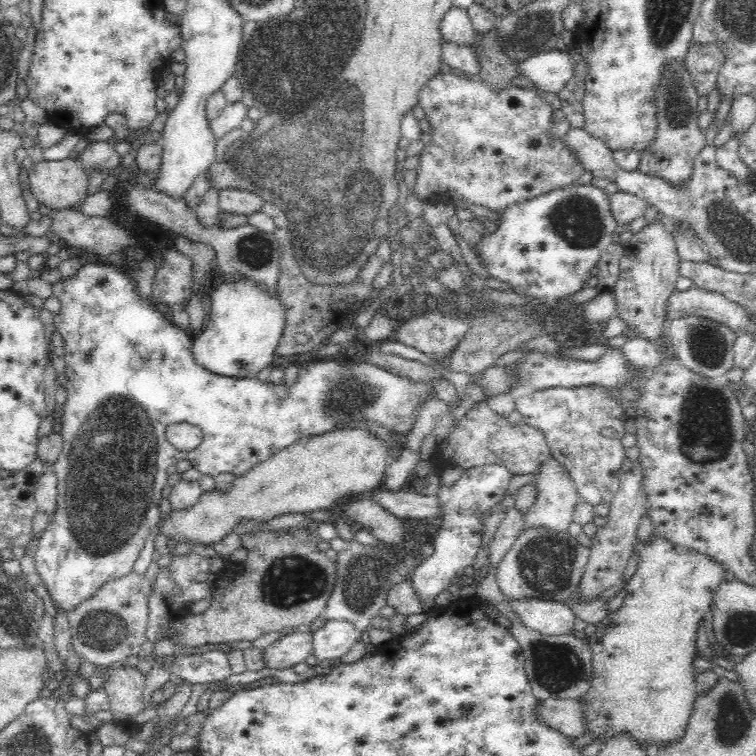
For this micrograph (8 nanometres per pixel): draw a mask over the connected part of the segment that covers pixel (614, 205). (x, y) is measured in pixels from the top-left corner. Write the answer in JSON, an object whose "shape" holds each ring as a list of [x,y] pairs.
{"shape":[[[619,191],[610,196],[610,208],[615,221],[635,228],[642,221],[649,204],[634,194]]]}

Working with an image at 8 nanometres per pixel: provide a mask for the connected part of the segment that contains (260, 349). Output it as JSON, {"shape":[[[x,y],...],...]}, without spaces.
{"shape":[[[235,274],[232,281],[219,279],[214,284],[210,295],[212,299],[210,319],[198,334],[193,334],[194,360],[206,370],[218,373],[220,376],[255,378],[262,368],[268,367],[274,360],[274,354],[284,330],[284,322],[286,322],[284,305],[278,299],[277,293],[268,293],[264,286],[244,275]]]}

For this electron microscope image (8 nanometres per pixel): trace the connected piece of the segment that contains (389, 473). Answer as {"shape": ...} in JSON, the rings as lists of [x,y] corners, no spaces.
{"shape":[[[404,446],[402,454],[396,460],[390,460],[384,472],[384,486],[387,491],[400,491],[411,481],[414,470],[420,461],[419,452],[413,452]]]}

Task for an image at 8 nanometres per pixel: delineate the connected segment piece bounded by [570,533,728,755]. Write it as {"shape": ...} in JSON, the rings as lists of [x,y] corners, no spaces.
{"shape":[[[652,534],[650,542],[640,551],[636,572],[627,582],[621,607],[597,623],[596,630],[586,640],[592,653],[593,676],[590,690],[578,698],[586,732],[570,738],[576,749],[586,747],[594,738],[606,740],[618,733],[628,733],[646,745],[649,755],[654,755],[660,745],[683,737],[698,694],[692,666],[696,657],[696,630],[700,622],[708,622],[716,588],[725,580],[724,572],[728,572],[726,567],[708,556],[675,546],[660,534]]]}

